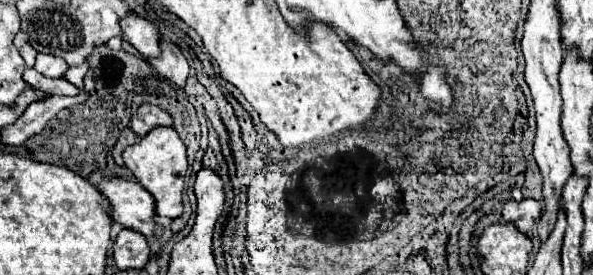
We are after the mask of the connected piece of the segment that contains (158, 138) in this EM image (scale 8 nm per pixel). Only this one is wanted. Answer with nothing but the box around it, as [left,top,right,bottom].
[122,127,188,219]

